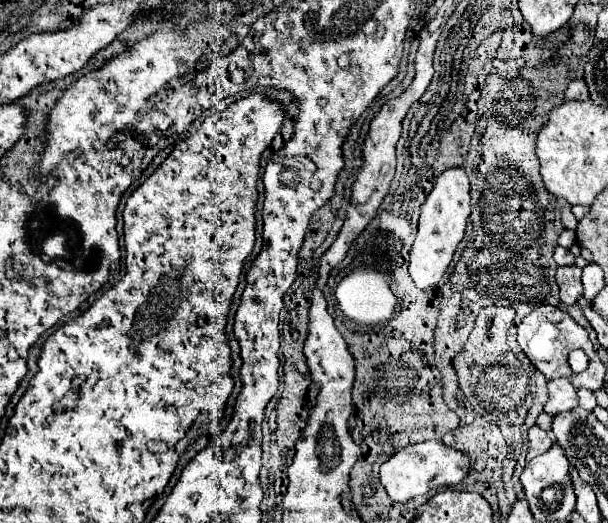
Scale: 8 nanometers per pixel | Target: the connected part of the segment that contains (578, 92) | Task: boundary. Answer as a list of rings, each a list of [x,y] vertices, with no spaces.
[[[573,80],[565,90],[565,100],[589,100],[589,92],[583,80]]]

